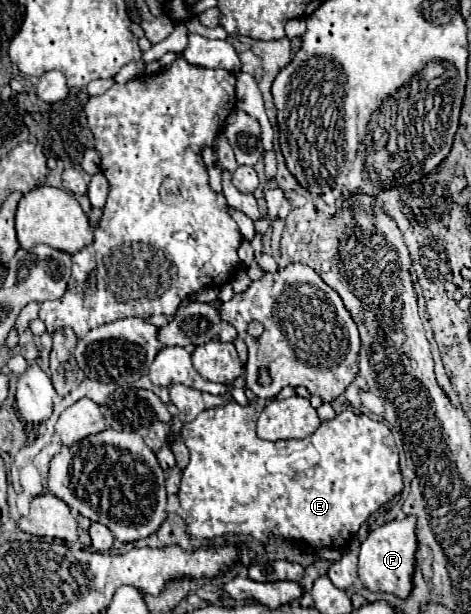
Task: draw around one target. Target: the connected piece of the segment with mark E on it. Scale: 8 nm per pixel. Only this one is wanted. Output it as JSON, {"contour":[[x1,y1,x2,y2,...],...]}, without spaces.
{"contour":[[227,403,203,411,199,417,183,425,181,435,191,451,191,461,183,469,179,501,185,511,189,537,211,541,227,535,251,535,265,545,269,535,273,535,313,549,343,549,371,513,401,493,399,451,383,421,373,421,367,415,345,409,337,417,323,421,319,429,305,439,263,441,255,433,257,417,259,413,251,405,243,407,239,403]]}

